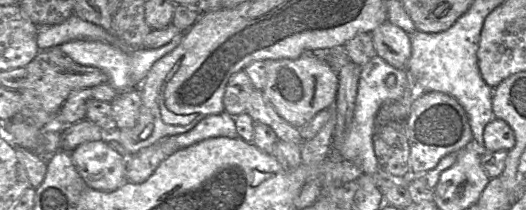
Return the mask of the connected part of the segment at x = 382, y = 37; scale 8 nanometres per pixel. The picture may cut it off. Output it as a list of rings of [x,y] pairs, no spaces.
[[[386,20],[371,35],[379,57],[397,69],[406,69],[412,51],[408,33]]]

